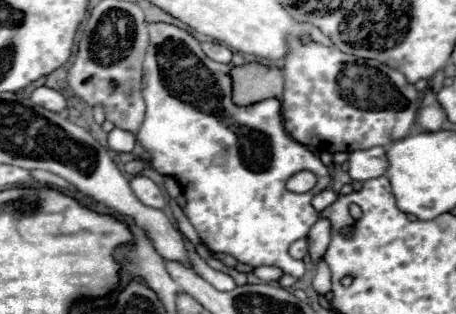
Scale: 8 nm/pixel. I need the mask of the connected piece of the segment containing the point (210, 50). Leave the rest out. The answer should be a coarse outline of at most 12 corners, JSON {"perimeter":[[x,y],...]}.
{"perimeter":[[202,43],[210,59],[230,63],[232,51],[222,43]]}

